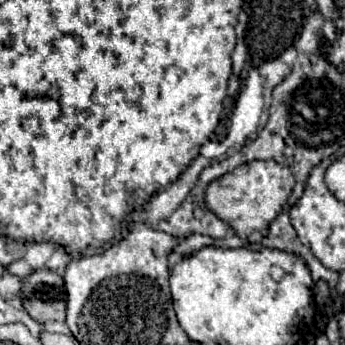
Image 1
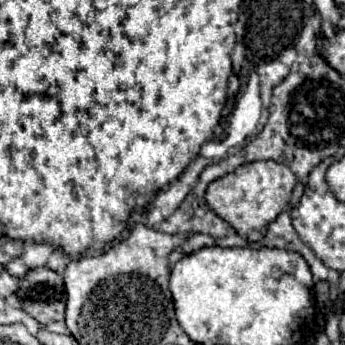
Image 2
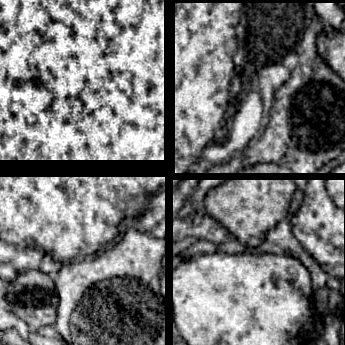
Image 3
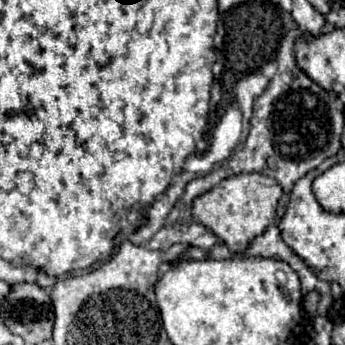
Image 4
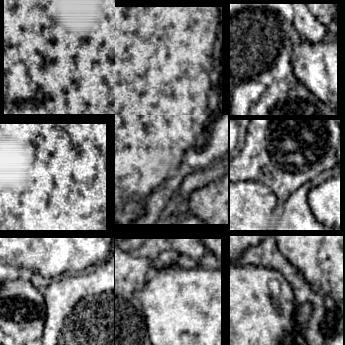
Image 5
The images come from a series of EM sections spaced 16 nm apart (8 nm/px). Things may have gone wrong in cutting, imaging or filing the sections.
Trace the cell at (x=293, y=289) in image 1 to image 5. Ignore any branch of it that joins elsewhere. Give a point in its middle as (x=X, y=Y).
(x=213, y=327)

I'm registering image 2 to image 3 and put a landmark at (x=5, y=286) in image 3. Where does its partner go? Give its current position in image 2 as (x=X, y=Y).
(x=13, y=282)

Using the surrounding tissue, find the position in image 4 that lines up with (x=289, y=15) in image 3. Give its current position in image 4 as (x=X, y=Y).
(x=267, y=24)

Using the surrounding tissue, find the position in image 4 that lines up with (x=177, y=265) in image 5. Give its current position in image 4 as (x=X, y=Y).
(x=189, y=256)

